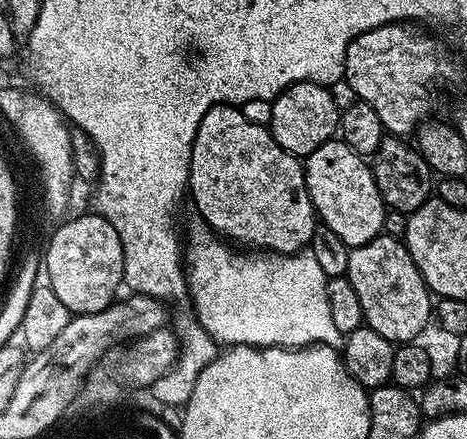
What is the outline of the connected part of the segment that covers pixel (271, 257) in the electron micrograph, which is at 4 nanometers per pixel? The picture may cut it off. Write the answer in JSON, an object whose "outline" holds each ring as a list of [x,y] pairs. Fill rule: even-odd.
{"outline":[[[196,223],[189,229],[189,238],[186,236],[183,241],[183,260],[185,262],[185,278],[189,280],[189,301],[197,314],[197,322],[211,335],[211,339],[221,347],[232,347],[235,345],[251,345],[263,349],[303,349],[310,345],[329,345],[330,348],[340,350],[344,346],[346,334],[340,333],[331,320],[331,307],[327,304],[328,280],[319,267],[319,262],[311,251],[300,253],[270,253],[268,251],[241,251],[245,253],[232,253],[230,246],[218,234],[214,233],[208,225]]]}

